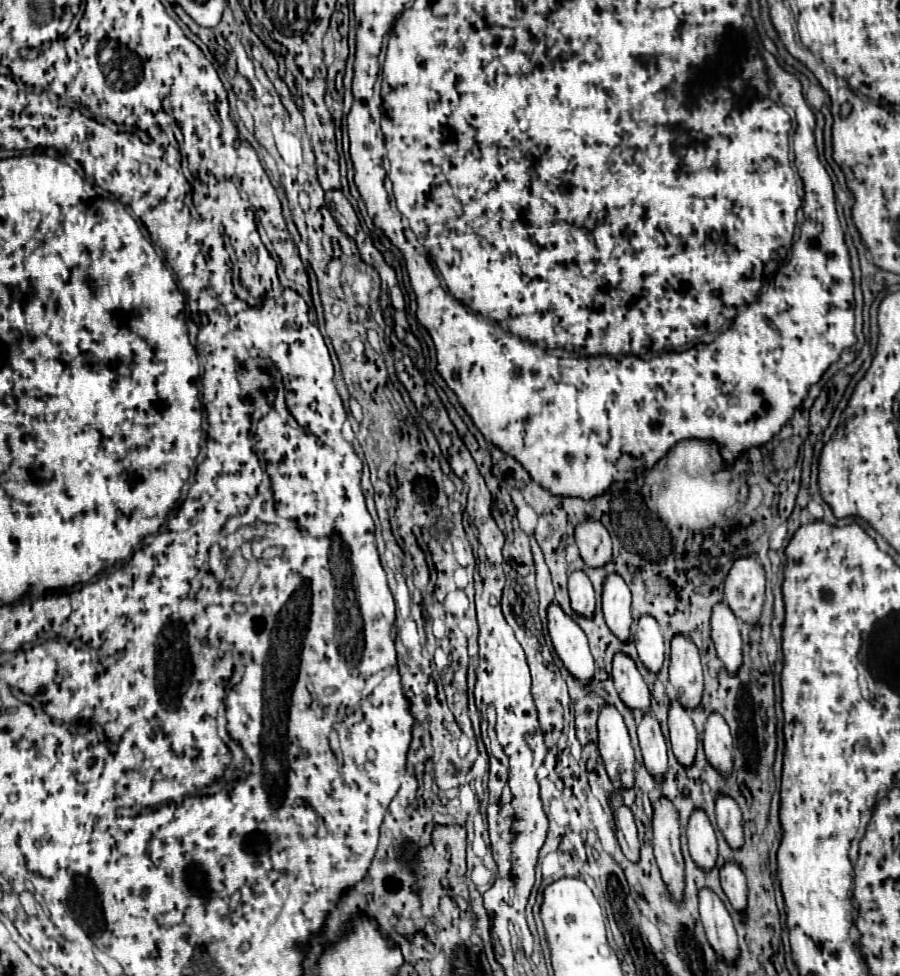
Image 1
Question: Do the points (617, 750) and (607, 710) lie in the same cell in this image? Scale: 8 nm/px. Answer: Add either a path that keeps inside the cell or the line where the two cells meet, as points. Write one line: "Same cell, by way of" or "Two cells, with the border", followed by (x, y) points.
Same cell, by way of (614, 731)

